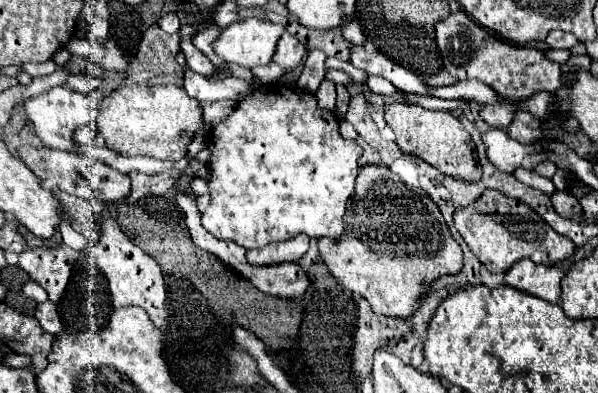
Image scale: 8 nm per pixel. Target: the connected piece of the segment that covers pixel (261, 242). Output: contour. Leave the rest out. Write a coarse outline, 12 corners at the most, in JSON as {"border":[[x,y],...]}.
{"border":[[313,94],[213,128],[203,226],[339,240],[363,150]]}

